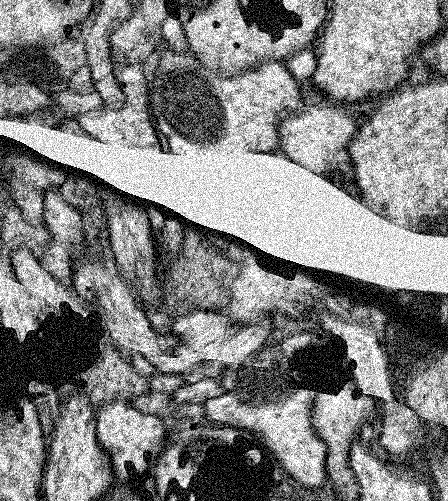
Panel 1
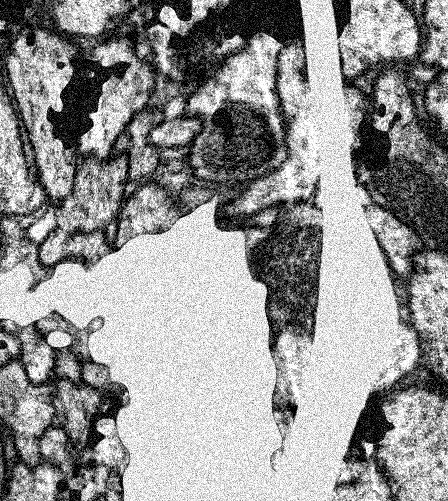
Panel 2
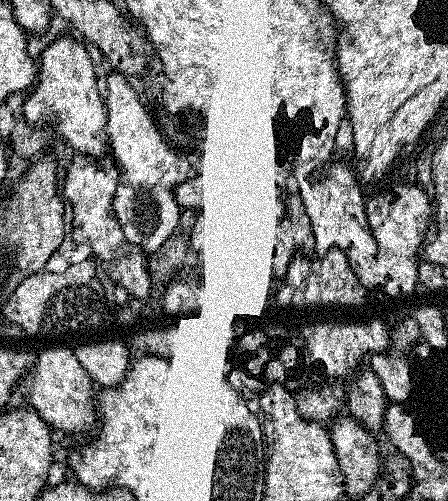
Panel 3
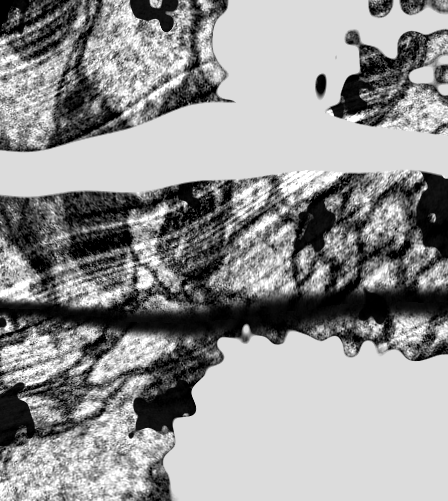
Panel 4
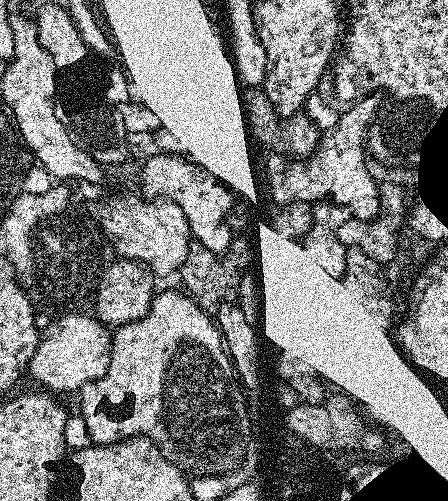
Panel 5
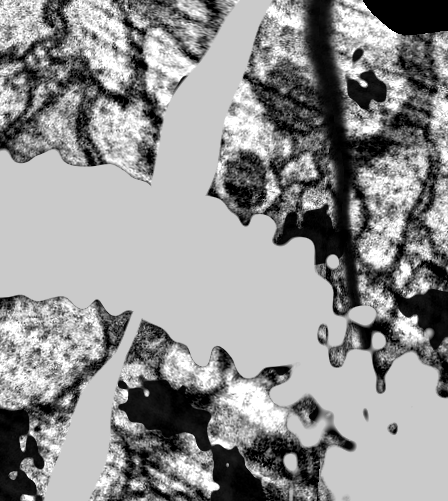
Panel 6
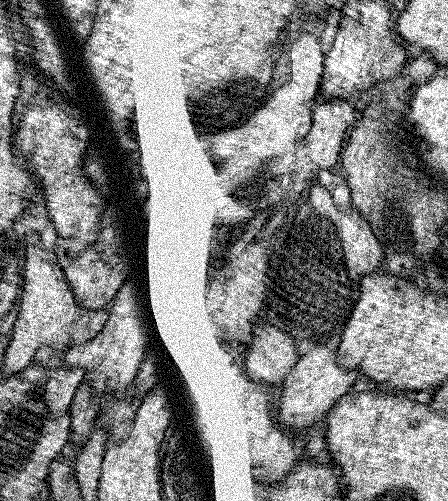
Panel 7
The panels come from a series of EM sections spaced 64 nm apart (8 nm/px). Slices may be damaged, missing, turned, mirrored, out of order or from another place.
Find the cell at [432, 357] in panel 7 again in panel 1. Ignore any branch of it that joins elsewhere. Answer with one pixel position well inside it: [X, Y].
[417, 156]

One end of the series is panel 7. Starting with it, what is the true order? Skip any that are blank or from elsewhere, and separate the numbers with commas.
7, 3, 6, 4, 2, 5, 1

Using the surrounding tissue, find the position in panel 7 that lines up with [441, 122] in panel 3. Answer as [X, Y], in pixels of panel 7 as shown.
[30, 51]

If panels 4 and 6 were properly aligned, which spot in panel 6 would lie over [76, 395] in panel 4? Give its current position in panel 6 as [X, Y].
[159, 3]

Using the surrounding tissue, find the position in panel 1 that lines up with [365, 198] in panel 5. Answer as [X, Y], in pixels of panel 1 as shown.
[23, 266]

